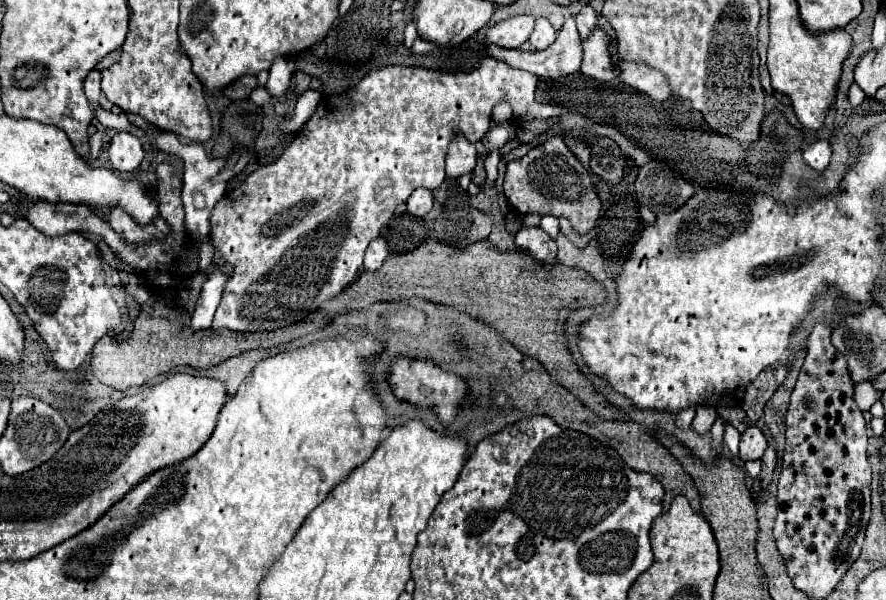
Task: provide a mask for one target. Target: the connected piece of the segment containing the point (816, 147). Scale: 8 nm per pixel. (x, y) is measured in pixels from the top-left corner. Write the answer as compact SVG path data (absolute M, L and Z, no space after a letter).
M823 140L811 144L811 146L807 146L807 148L803 150L803 160L805 160L813 170L817 170L819 174L825 172L827 164L829 164L829 158L831 158L831 146L829 146L829 142L823 142Z

